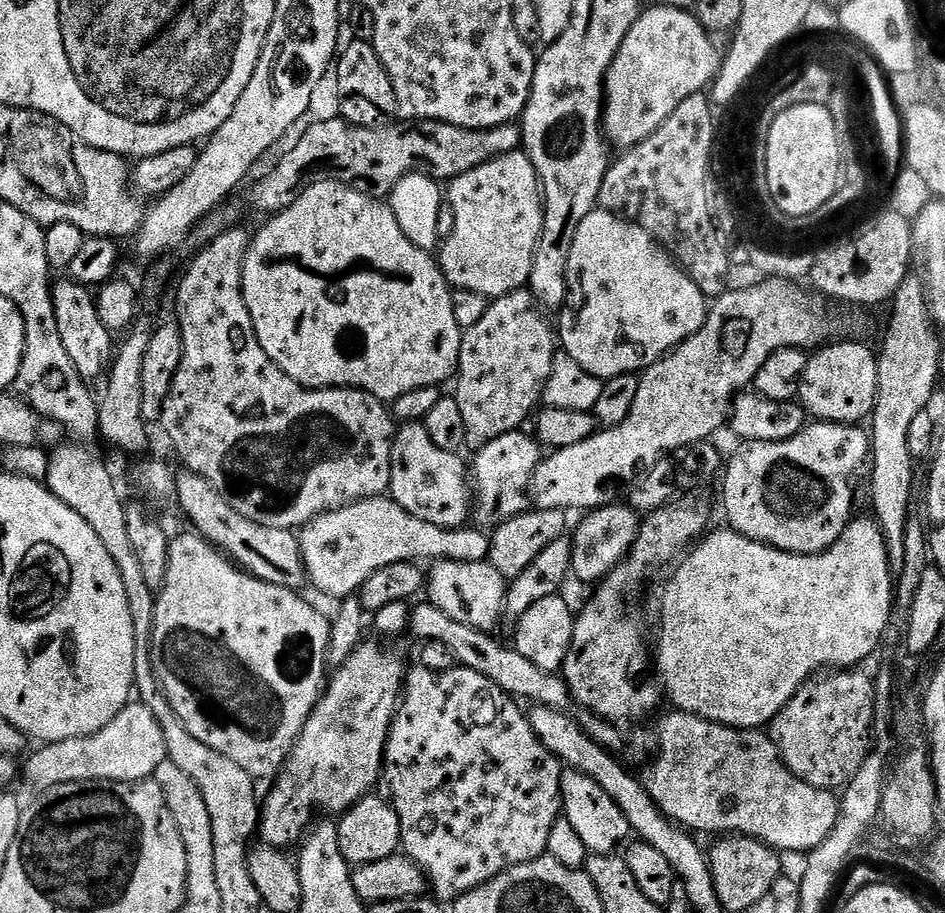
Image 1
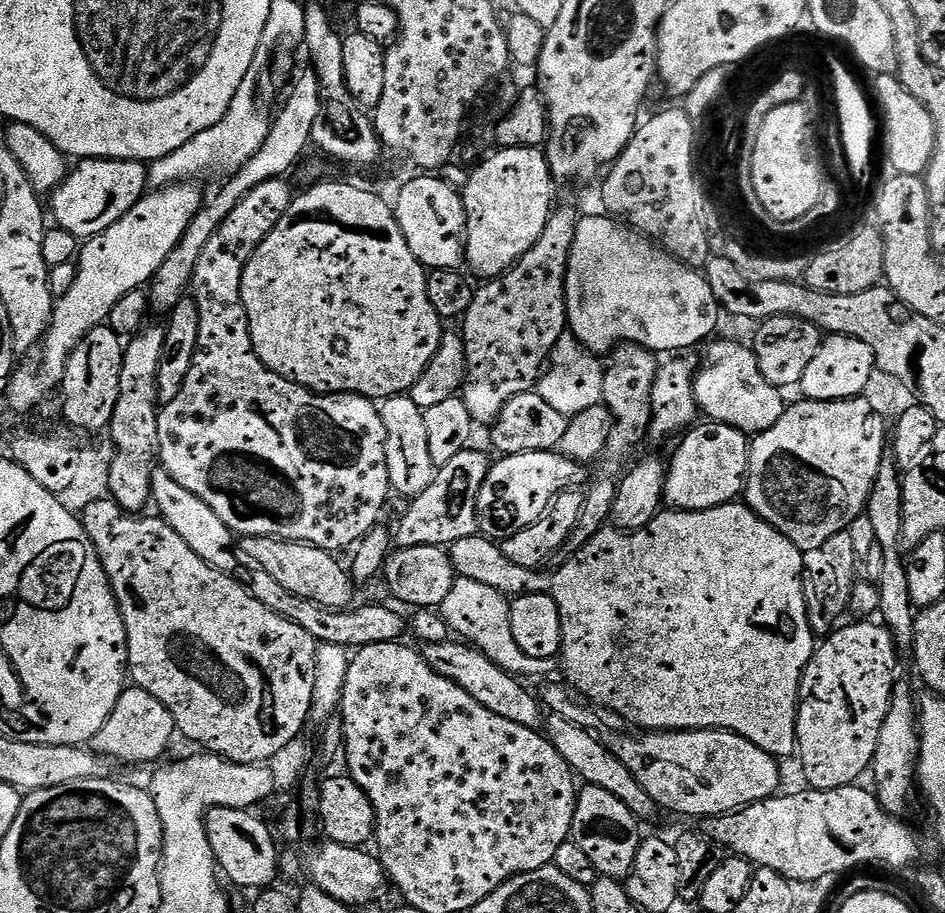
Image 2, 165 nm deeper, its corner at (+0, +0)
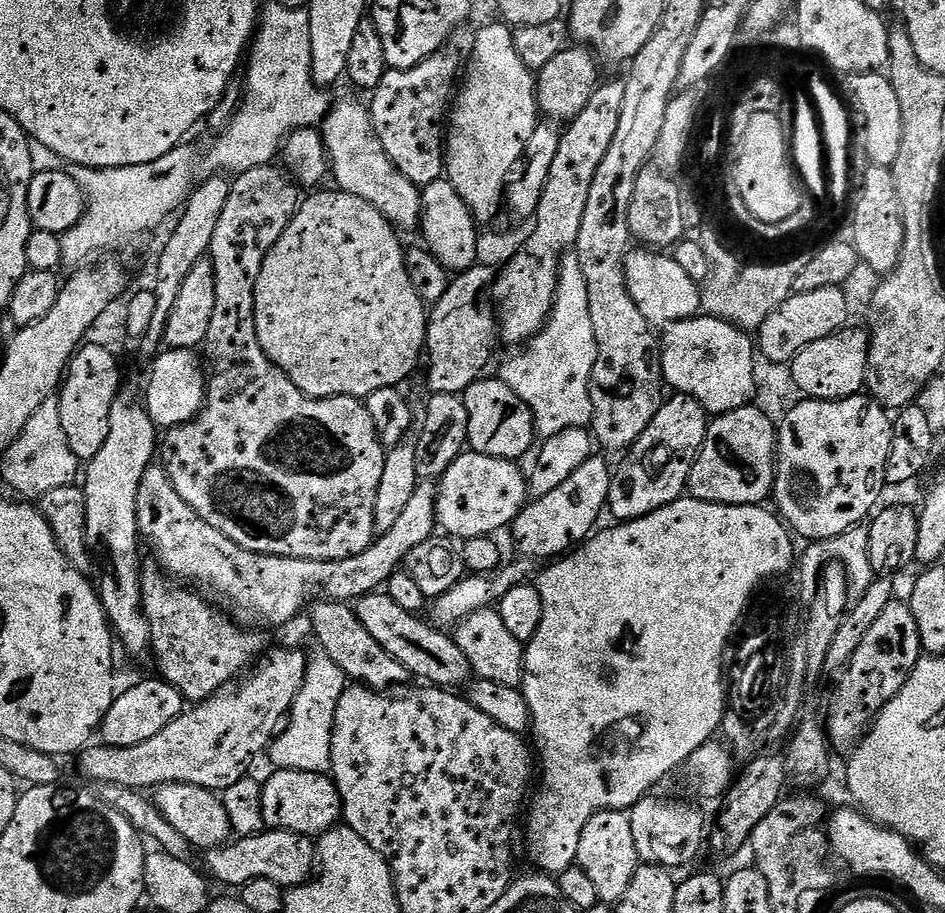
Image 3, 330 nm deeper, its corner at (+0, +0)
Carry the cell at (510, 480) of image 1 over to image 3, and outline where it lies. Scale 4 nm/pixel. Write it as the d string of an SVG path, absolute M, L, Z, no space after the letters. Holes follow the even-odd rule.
M162 466L148 468L142 478L142 486L138 486L138 526L145 545L152 547L155 563L169 577L183 582L188 586L195 586L203 590L215 600L227 615L235 618L244 626L264 626L273 624L280 628L288 624L300 611L318 600L336 600L339 604L348 604L360 600L363 596L377 591L387 585L389 578L401 571L406 557L414 546L426 542L437 531L436 523L436 492L437 485L432 482L420 482L410 502L403 509L399 519L390 530L377 535L372 545L362 554L354 554L354 558L341 560L299 560L289 556L267 556L261 552L251 552L235 544L222 530L214 530L210 522L203 520L196 511L187 504L174 490L166 470Z

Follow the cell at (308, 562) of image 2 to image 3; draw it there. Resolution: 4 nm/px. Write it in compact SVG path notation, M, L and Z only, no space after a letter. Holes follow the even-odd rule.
M318 600L311 605L312 612L312 632L316 635L319 651L330 654L338 666L348 676L349 681L362 684L366 688L373 688L375 692L385 694L396 694L401 691L400 688L407 680L410 680L410 674L402 662L398 662L358 622L355 611L348 604L339 604L336 600Z

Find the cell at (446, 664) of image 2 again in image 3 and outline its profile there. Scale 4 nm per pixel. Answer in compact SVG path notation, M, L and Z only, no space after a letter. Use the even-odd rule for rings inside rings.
M377 590L363 596L355 601L354 611L358 622L366 626L370 638L374 638L374 642L378 642L378 646L382 646L386 654L402 662L409 674L415 679L417 676L420 682L445 690L456 690L459 689L459 684L467 685L473 679L468 655L462 650L462 646L458 646L455 635L433 626L415 612L402 610L402 606L398 606L398 602L394 602L387 591Z

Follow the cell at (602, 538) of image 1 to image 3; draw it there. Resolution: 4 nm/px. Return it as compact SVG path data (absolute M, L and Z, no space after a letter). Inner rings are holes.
M672 394L669 400L667 397L661 403L658 414L654 414L654 422L650 422L650 426L646 426L646 430L642 430L642 434L632 443L632 447L627 449L626 455L623 457L625 460L620 465L618 463L615 465L608 495L607 511L613 512L616 515L615 519L620 522L637 520L647 512L653 512L670 502L681 499L688 487L690 470L694 466L696 456L699 454L702 442L708 433L709 423L709 413L705 412L694 397L679 394Z

